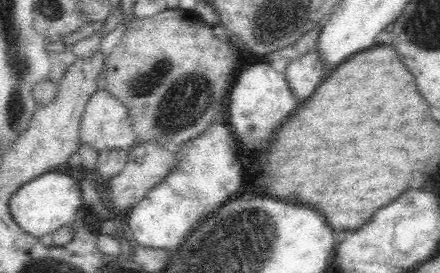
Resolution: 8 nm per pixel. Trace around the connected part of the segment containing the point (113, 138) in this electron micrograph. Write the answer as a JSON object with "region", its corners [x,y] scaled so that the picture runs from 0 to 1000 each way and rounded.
{"region":[[[216,333],[193,392],[180,516],[225,560],[252,546],[298,546],[311,524],[293,392],[243,333]]]}

